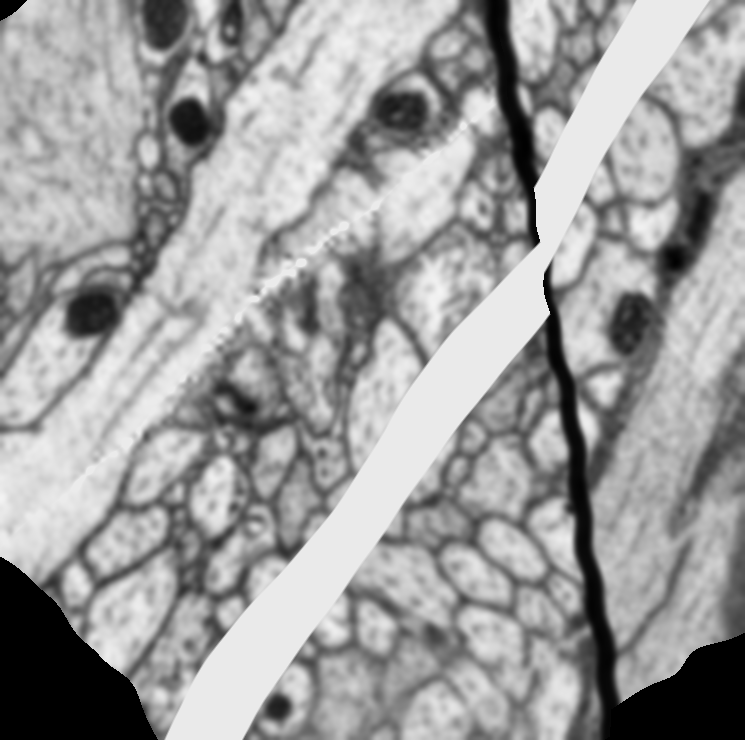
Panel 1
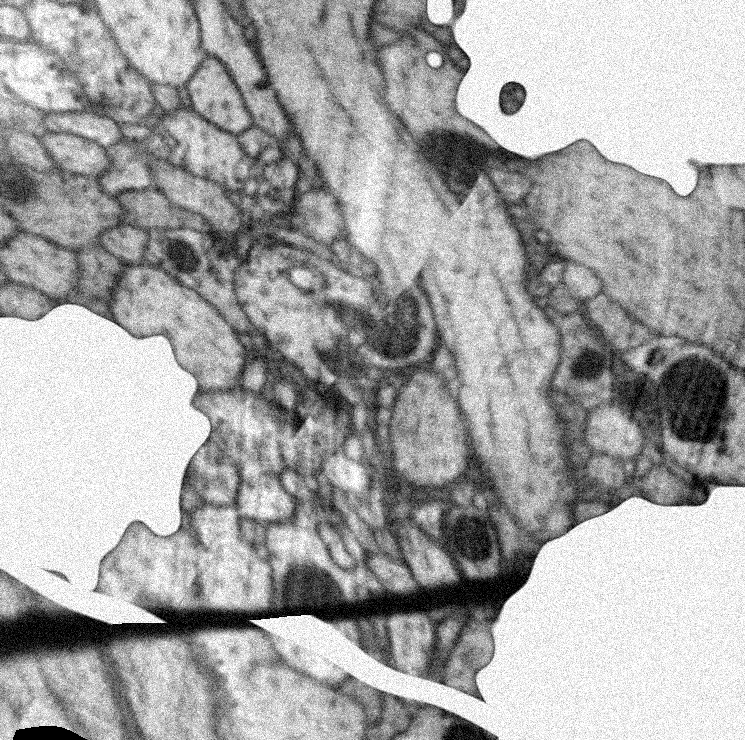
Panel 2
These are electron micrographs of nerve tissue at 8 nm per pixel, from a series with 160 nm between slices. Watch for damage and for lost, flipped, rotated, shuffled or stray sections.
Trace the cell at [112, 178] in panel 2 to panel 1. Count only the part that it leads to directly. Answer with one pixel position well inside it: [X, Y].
[235, 551]

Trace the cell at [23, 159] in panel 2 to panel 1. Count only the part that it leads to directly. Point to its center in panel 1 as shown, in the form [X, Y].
[376, 631]

